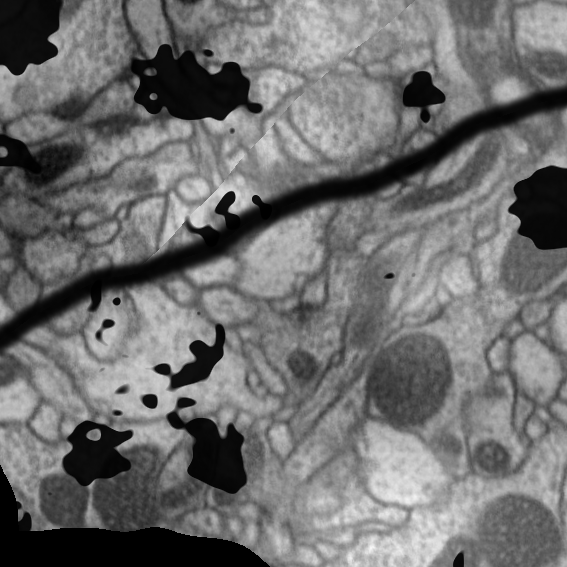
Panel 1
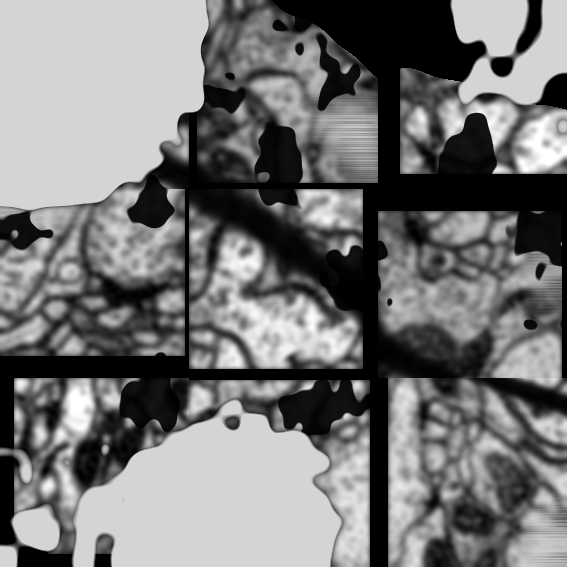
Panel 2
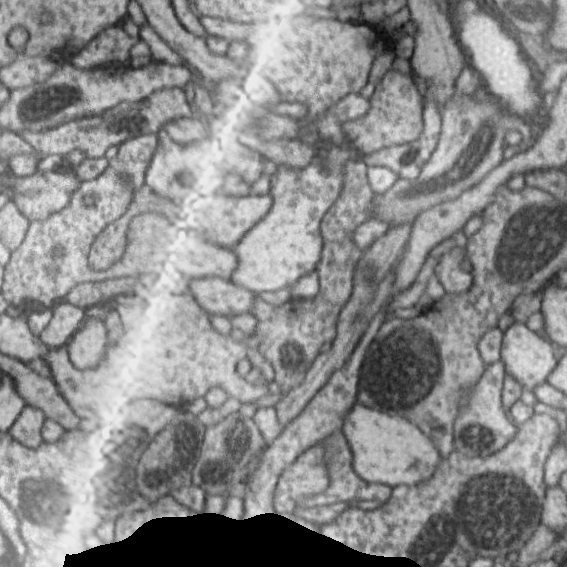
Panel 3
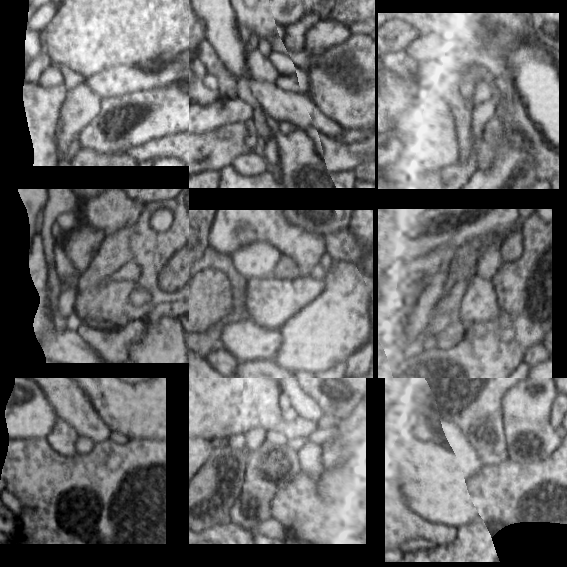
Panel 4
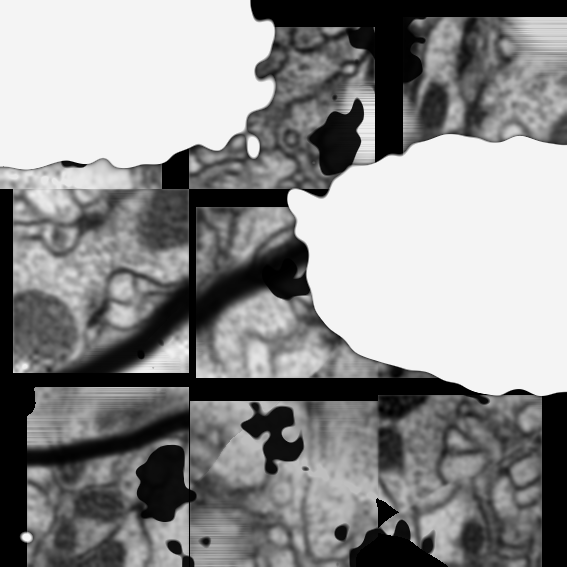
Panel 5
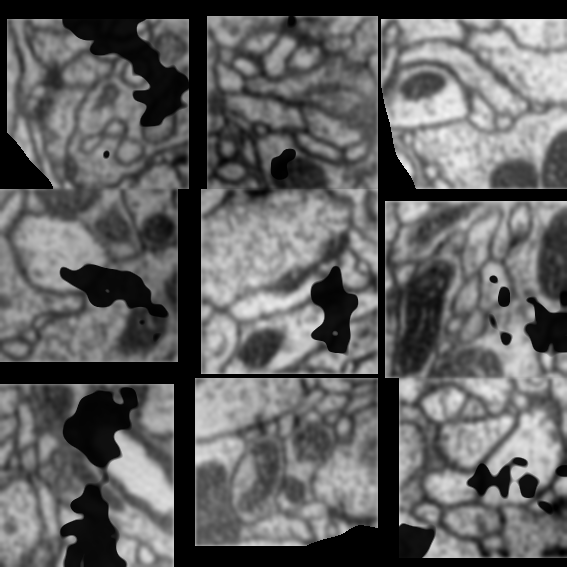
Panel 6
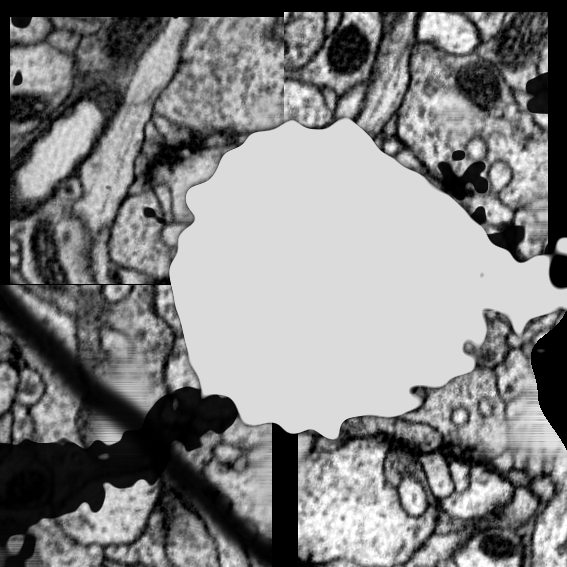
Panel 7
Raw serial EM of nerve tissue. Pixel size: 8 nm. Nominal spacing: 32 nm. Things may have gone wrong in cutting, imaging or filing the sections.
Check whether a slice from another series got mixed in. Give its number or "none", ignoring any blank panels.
none

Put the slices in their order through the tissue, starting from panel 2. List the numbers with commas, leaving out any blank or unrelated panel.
2, 5, 7, 3, 1, 4, 6

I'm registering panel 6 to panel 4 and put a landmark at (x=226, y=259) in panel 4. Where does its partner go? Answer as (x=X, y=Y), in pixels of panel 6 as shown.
(x=416, y=410)

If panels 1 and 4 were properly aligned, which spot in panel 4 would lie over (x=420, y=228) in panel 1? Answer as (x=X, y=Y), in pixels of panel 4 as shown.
(x=445, y=252)

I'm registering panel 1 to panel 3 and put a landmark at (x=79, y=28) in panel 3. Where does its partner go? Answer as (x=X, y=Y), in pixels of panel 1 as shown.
(x=85, y=82)

